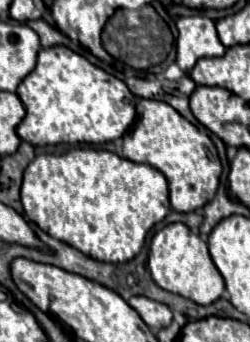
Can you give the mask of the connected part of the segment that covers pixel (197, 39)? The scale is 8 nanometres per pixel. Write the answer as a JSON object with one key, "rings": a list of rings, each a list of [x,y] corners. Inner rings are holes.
{"rings":[[[183,16],[177,20],[177,66],[189,74],[195,62],[203,56],[223,56],[225,46],[221,44],[215,22],[207,16]]]}

